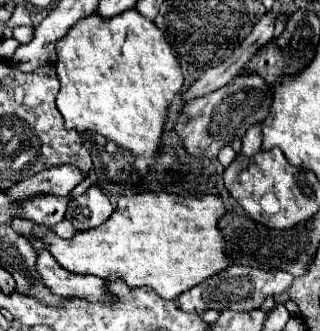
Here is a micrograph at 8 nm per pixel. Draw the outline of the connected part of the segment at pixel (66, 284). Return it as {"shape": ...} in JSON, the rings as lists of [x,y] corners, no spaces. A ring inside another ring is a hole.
{"shape":[[[42,252],[38,256],[36,270],[44,286],[58,296],[78,296],[90,302],[112,302],[112,296],[108,294],[102,278],[68,274],[68,270],[64,270],[56,260],[52,260],[48,252]]]}

